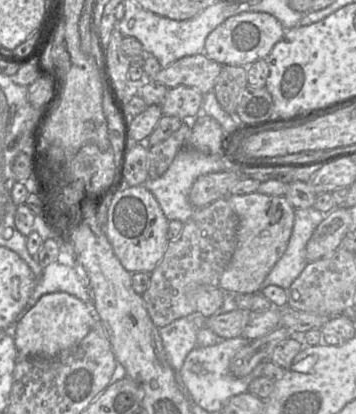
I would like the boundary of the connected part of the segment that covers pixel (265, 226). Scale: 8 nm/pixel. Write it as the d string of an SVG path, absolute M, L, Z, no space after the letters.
M258 192L227 197L238 216L236 246L228 265L223 270L218 287L232 293L255 294L284 254L292 234L295 208L285 196L272 196Z

